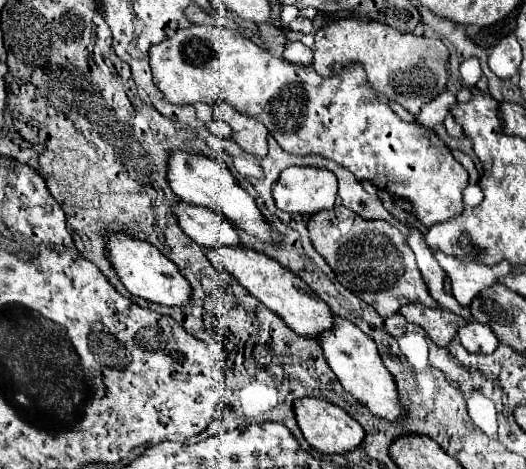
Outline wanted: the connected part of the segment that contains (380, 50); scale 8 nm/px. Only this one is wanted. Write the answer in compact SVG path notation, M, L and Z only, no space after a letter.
M354 18L322 26L316 32L314 70L320 76L334 76L350 62L362 64L370 86L412 114L418 114L422 104L436 98L446 88L448 80L448 48L438 38L404 34L380 22L362 22Z

